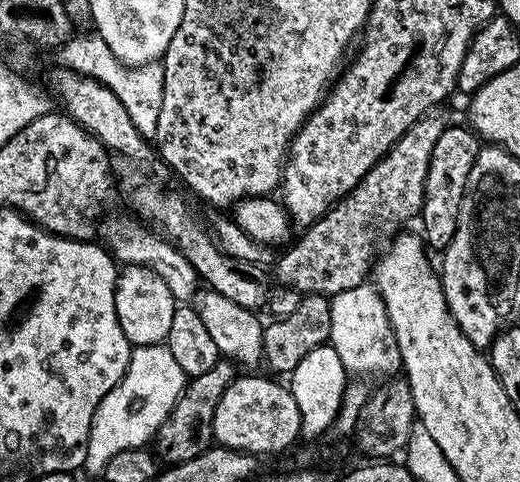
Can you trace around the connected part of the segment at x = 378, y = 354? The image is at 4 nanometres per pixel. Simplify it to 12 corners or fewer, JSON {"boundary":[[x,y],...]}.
{"boundary":[[376,286],[329,298],[328,343],[349,376],[402,369]]}

